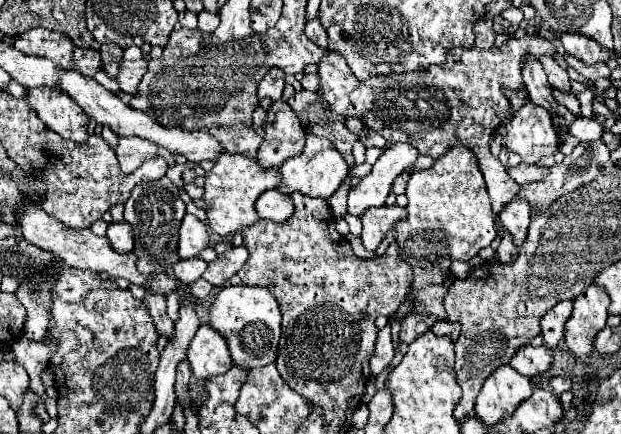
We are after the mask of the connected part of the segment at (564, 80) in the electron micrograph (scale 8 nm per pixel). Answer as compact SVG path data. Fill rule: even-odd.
M543 56L541 60L545 72L547 72L547 78L549 78L549 84L553 88L559 88L559 90L571 90L571 82L569 82L569 74L565 68L561 68L553 56Z

